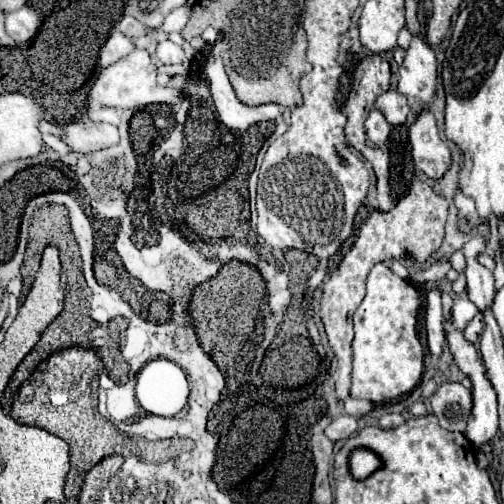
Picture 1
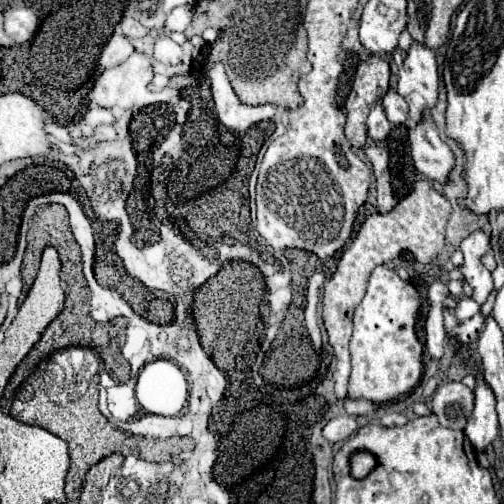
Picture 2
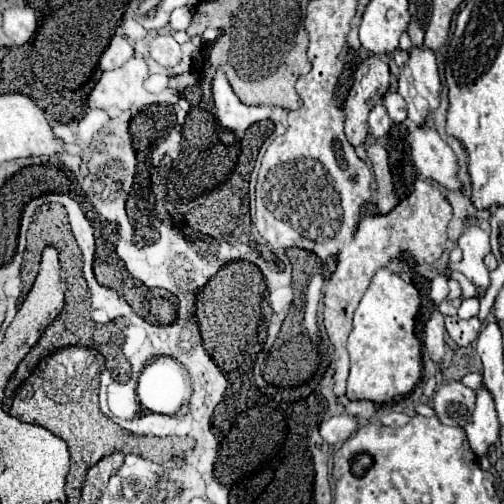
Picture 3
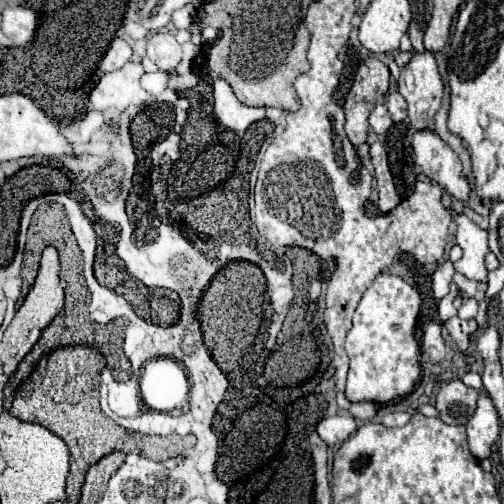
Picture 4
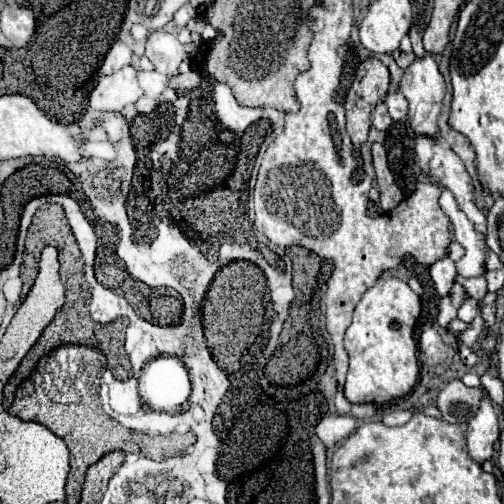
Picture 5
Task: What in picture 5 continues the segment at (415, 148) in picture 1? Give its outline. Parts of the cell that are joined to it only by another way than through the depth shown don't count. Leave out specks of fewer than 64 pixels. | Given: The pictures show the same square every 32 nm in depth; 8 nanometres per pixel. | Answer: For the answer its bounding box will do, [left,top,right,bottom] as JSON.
[416,136,486,234]

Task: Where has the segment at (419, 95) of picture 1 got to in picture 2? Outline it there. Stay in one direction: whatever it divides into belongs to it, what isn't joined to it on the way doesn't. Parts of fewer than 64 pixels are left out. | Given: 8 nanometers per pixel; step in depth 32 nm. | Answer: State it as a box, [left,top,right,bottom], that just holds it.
[398,42,440,122]

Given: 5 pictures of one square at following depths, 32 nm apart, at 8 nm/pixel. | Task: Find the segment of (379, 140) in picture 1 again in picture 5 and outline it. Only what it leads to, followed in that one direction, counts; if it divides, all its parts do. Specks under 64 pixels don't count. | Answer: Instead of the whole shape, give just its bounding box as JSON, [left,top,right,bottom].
[372,102,392,130]

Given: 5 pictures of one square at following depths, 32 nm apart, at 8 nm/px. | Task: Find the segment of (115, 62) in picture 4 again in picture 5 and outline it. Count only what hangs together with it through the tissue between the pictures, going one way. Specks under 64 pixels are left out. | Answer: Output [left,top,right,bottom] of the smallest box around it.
[102,42,130,74]

